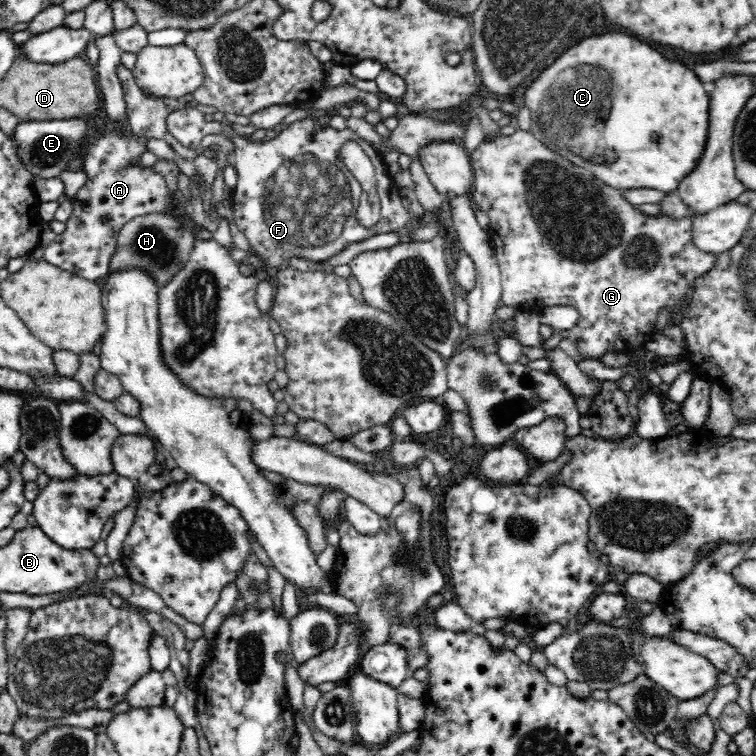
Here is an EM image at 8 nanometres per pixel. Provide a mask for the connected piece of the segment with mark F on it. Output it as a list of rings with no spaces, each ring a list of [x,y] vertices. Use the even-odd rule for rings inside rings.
[[[192,107],[178,109],[166,118],[168,131],[186,148],[203,151],[202,140],[209,134],[220,136],[224,142],[228,142],[222,149],[224,156],[235,156],[235,169],[237,172],[237,183],[232,189],[231,203],[232,214],[235,225],[244,233],[250,241],[251,253],[256,254],[271,271],[279,269],[288,264],[290,258],[299,256],[306,260],[325,261],[332,258],[338,252],[342,252],[346,246],[353,242],[362,242],[372,238],[375,234],[399,231],[409,221],[418,221],[419,226],[426,223],[427,217],[418,217],[407,213],[401,202],[399,187],[393,177],[388,173],[384,162],[384,156],[366,140],[363,140],[349,128],[336,130],[332,126],[316,126],[316,120],[310,114],[303,114],[291,118],[288,125],[272,140],[265,139],[264,142],[253,142],[248,131],[239,131],[236,116],[232,113],[218,111],[214,114],[214,120],[207,122],[205,114]],[[346,142],[356,142],[366,155],[373,161],[376,169],[376,184],[379,196],[383,202],[380,220],[371,227],[362,226],[356,218],[356,211],[360,200],[359,180],[350,172],[350,169],[339,157],[339,150],[344,148]]]

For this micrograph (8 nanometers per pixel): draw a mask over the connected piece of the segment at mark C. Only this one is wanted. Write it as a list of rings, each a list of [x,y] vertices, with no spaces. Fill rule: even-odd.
[[[616,32],[586,38],[580,44],[572,46],[568,52],[564,52],[550,68],[542,71],[540,76],[526,89],[524,103],[531,112],[532,126],[530,132],[537,140],[540,140],[548,148],[573,162],[576,166],[590,170],[594,176],[598,176],[602,182],[615,189],[628,190],[646,187],[662,192],[674,192],[680,182],[698,166],[707,145],[708,126],[710,126],[710,114],[708,114],[710,95],[706,92],[704,84],[700,82],[700,78],[690,68],[686,68],[684,64],[664,58],[658,50],[650,48],[648,44],[644,44],[644,42],[640,42],[632,36],[624,36],[624,34],[616,34]]]

